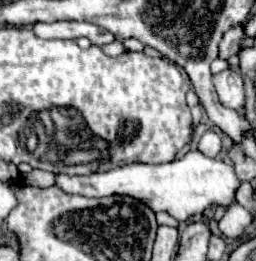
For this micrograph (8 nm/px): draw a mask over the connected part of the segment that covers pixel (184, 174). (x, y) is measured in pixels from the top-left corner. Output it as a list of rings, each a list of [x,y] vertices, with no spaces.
[[[188,151],[182,159],[174,159],[170,163],[148,165],[148,163],[132,163],[124,167],[116,167],[104,173],[92,173],[86,177],[80,175],[56,175],[56,187],[66,193],[76,193],[84,197],[106,197],[112,193],[124,193],[144,201],[152,211],[166,211],[178,221],[186,221],[196,213],[202,213],[206,207],[230,207],[236,203],[236,191],[240,187],[240,179],[232,167],[232,163],[224,163],[220,159],[204,157],[200,151]]]

